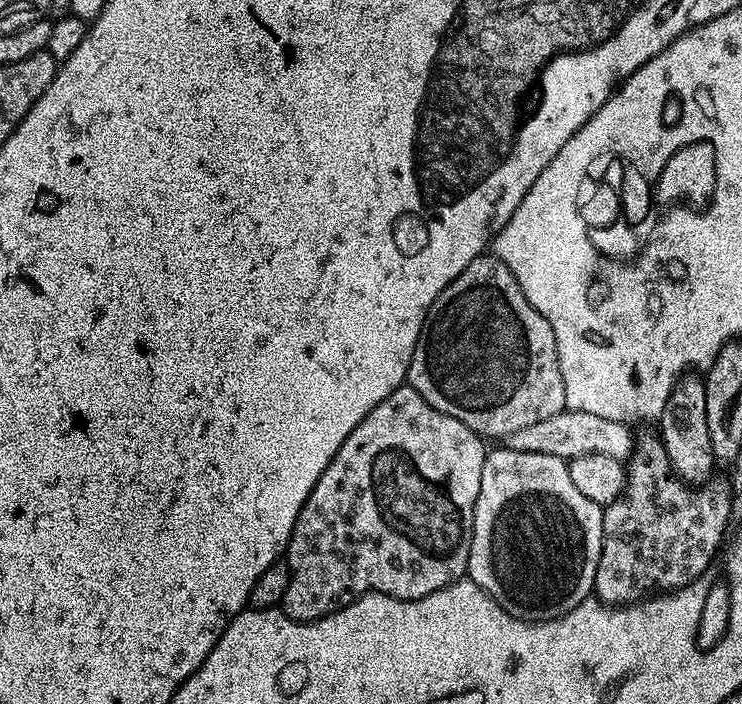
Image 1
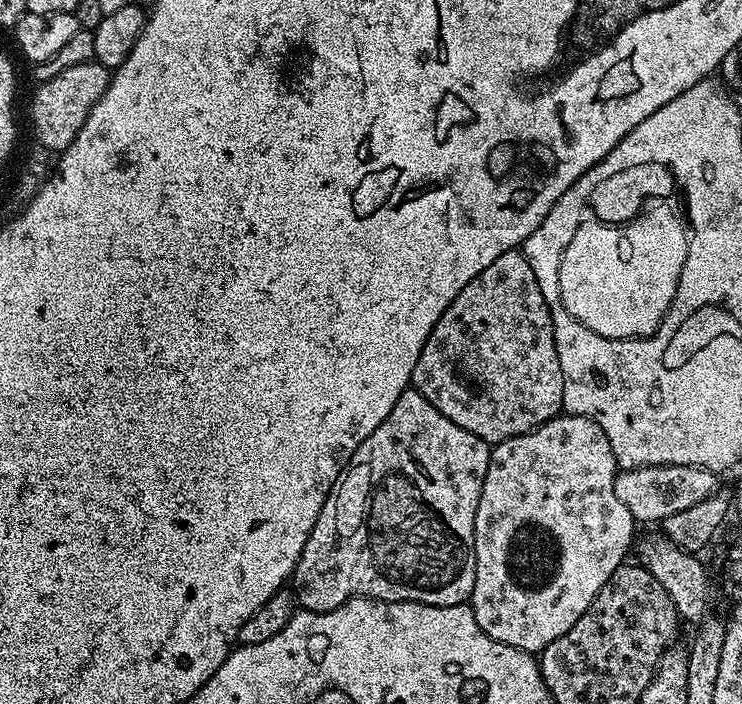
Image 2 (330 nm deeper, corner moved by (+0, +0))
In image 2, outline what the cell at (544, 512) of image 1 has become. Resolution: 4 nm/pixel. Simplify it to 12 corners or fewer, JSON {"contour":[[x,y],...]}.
{"contour":[[610,438],[495,445],[470,611],[539,654],[629,559]]}

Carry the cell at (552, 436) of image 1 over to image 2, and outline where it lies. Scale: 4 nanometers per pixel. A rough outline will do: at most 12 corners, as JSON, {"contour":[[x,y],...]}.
{"contour":[[698,466],[617,471],[614,494],[641,525],[717,491]]}

